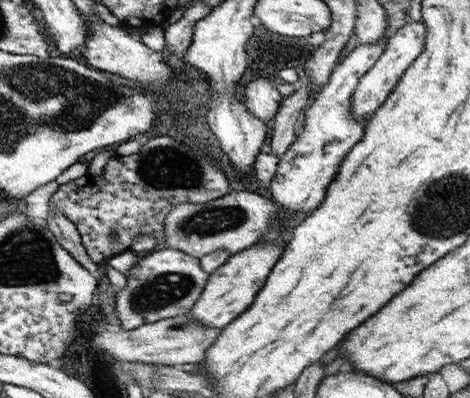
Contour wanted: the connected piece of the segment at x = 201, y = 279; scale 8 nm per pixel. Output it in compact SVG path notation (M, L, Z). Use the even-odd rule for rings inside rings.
M158 246L142 253L137 264L125 275L125 279L125 287L116 291L114 311L120 320L120 330L133 330L143 323L154 323L189 313L208 282L208 275L201 270L197 257L177 249Z

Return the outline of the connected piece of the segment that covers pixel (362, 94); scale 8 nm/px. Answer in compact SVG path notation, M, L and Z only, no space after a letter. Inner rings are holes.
M412 21L412 23L402 25L386 40L385 50L375 64L359 77L350 96L350 114L361 126L365 126L365 123L393 90L403 71L421 54L423 42L425 42L425 31L421 21Z

